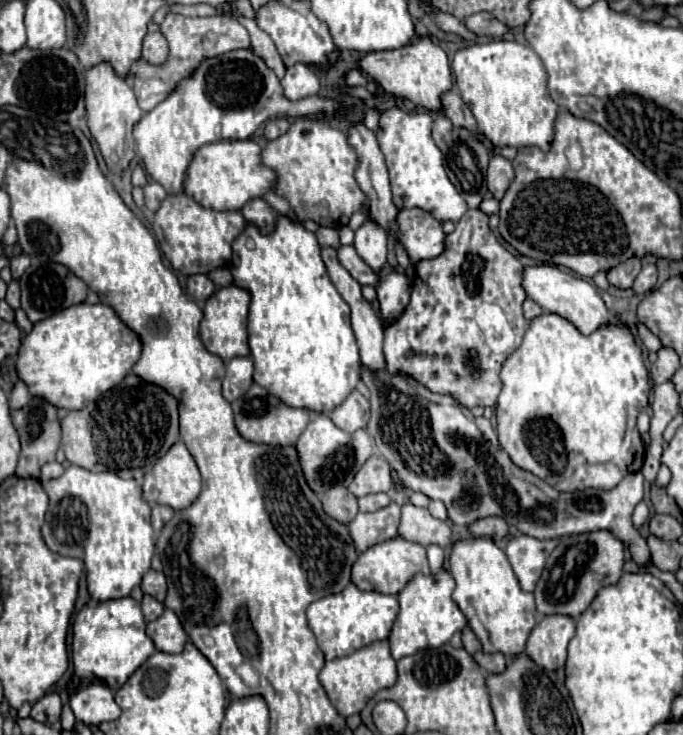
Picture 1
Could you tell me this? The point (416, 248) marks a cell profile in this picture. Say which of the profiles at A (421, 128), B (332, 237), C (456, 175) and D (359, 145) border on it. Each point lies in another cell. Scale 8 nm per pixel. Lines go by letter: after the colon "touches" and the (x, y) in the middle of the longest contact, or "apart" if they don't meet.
A: touches (424, 210)
B: apart
C: apart
D: touches (394, 222)

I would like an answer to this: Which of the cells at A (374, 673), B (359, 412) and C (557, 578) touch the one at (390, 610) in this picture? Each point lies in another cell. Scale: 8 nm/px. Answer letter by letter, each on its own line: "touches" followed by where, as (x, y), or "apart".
A: touches (356, 650)
B: apart
C: apart

